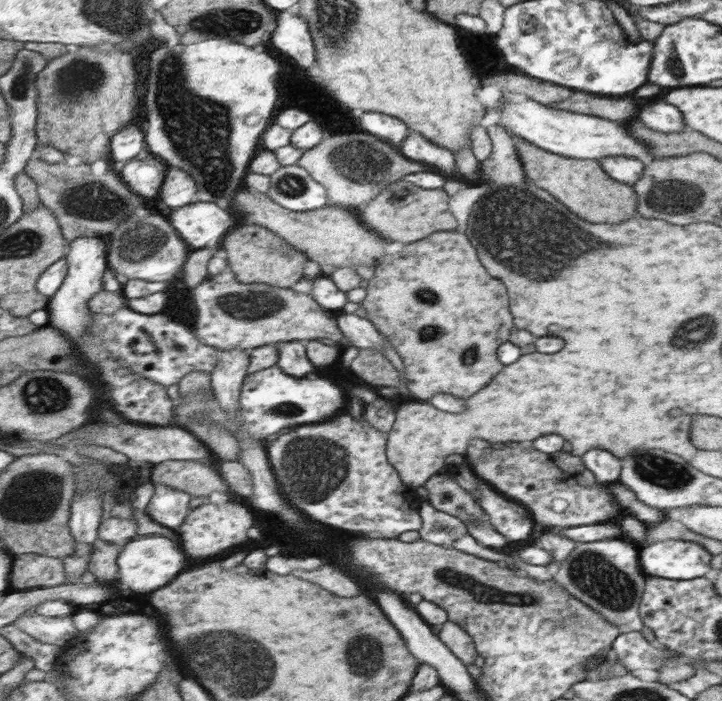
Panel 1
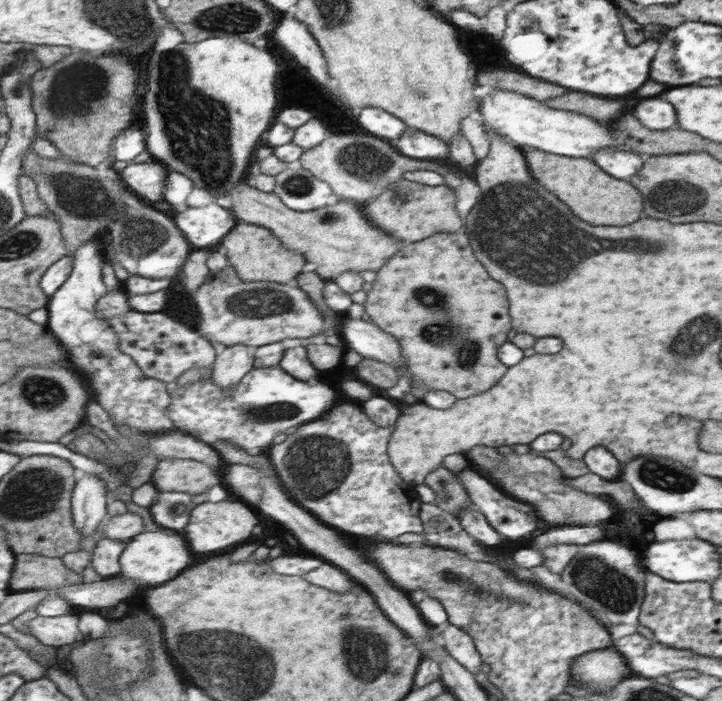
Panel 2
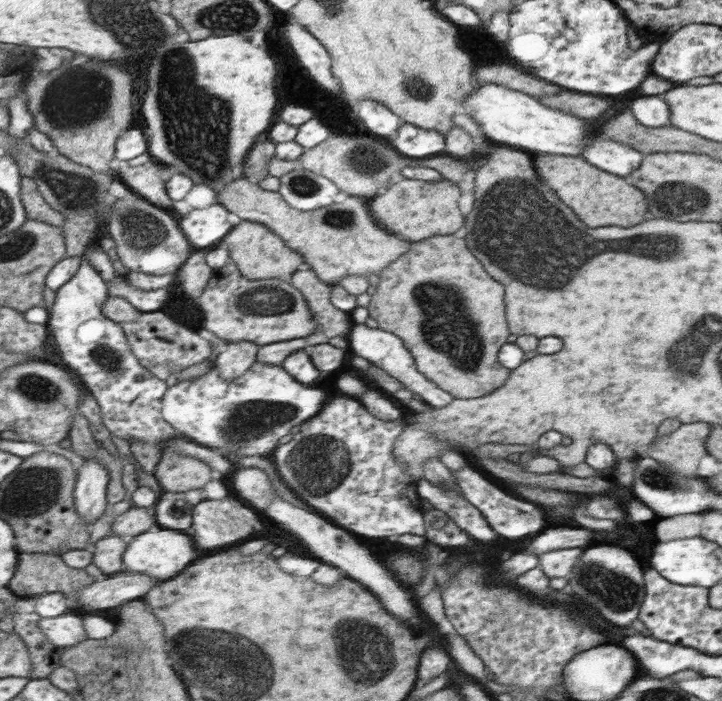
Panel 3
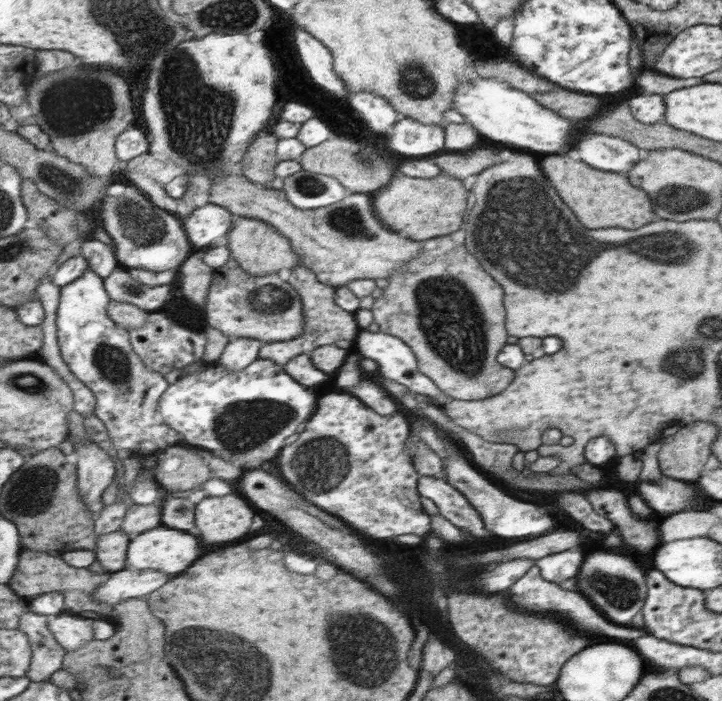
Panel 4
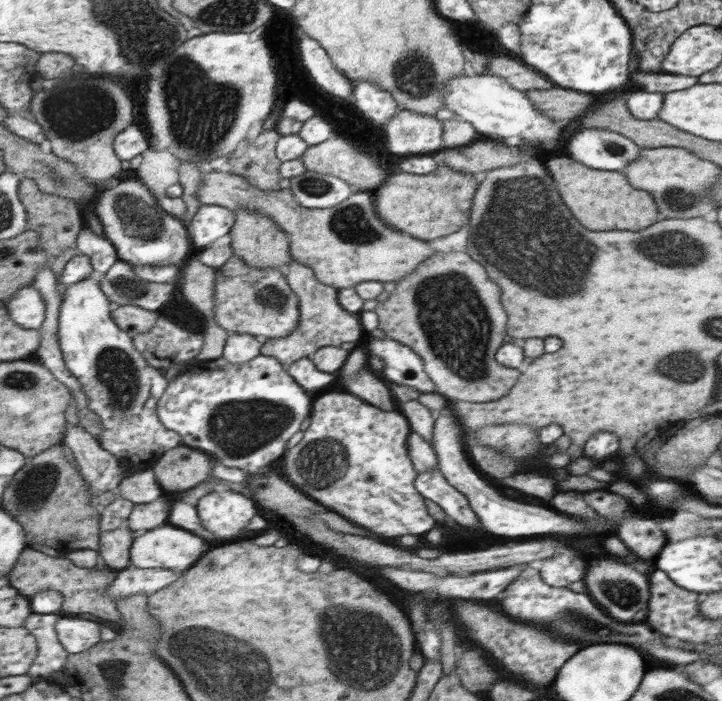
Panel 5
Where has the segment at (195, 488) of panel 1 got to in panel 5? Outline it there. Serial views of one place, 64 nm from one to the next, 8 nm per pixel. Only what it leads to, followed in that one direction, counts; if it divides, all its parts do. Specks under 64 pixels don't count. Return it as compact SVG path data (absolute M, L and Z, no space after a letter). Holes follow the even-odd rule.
M184 444L166 451L152 467L159 486L170 496L210 480L212 458Z

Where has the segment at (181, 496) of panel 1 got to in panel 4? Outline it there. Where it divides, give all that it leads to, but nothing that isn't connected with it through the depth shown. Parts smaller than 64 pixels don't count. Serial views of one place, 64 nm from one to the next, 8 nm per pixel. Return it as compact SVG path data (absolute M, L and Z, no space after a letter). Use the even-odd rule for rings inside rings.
M167 492L162 503L161 524L168 528L180 528L183 531L194 530L197 533L194 510L194 503L188 498L179 498L172 492Z

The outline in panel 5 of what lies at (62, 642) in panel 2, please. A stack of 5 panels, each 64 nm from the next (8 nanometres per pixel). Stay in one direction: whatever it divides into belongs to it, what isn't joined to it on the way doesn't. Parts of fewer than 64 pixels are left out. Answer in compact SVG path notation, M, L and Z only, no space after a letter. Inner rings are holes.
M63 616L58 621L60 640L72 655L78 655L100 644L102 638L102 622L90 618L72 618Z

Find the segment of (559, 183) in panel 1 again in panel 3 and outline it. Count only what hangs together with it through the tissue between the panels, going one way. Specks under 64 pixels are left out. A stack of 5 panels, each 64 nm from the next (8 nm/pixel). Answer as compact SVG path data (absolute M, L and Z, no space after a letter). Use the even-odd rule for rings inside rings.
M531 153L538 177L546 184L556 188L556 194L564 204L576 202L576 212L590 228L600 228L608 224L618 226L636 226L646 220L646 198L644 194L628 182L627 178L612 176L604 170L588 163L584 157Z

